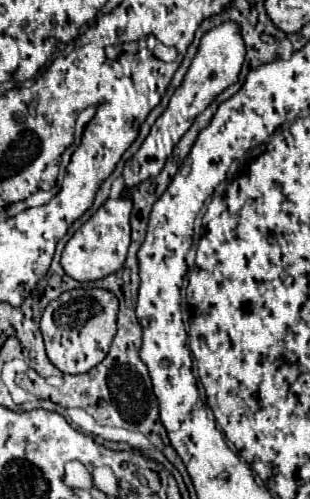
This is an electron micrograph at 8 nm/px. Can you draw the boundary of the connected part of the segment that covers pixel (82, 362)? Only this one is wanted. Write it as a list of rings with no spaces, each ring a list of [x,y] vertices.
[[[75,288],[55,298],[43,312],[41,334],[49,360],[65,374],[83,374],[95,368],[109,352],[117,334],[119,300],[105,288]]]

